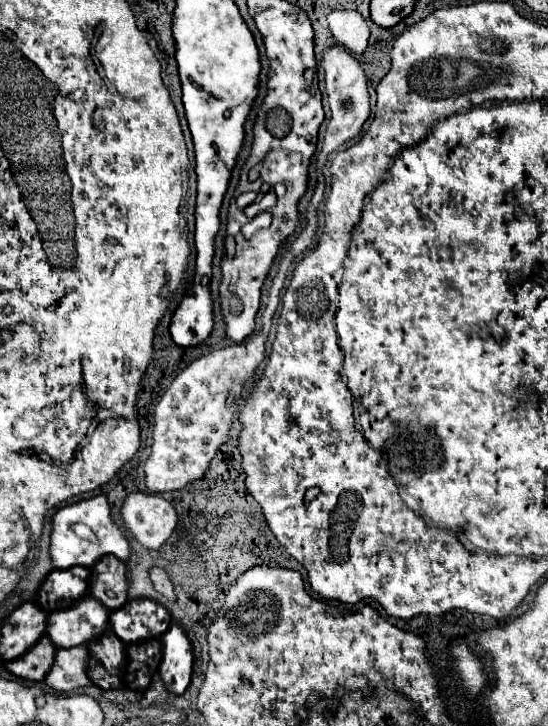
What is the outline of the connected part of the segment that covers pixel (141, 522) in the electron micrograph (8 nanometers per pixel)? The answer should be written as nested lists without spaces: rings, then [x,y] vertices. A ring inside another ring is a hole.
[[[130,493],[120,509],[124,525],[146,549],[160,549],[174,533],[178,515],[172,503],[160,495]]]

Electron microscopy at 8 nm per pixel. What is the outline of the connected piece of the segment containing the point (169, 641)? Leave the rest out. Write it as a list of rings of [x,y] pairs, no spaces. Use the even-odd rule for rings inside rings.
[[[172,623],[166,635],[162,635],[162,645],[164,645],[164,657],[160,663],[160,677],[168,687],[168,691],[182,695],[192,677],[192,665],[194,665],[192,643],[186,637],[180,623]]]

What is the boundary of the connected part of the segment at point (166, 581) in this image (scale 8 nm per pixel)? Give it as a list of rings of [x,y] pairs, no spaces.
[[[152,567],[152,569],[150,569],[150,579],[152,579],[154,589],[156,589],[158,593],[162,593],[162,595],[164,595],[166,599],[170,599],[170,601],[176,601],[172,581],[170,581],[168,573],[166,573],[162,567]]]

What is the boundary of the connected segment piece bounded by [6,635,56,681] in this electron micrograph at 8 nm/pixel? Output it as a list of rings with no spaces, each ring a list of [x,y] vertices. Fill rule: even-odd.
[[[44,635],[30,651],[26,651],[26,655],[8,661],[6,669],[22,679],[44,681],[46,671],[50,671],[54,665],[54,659],[56,659],[56,647],[48,639],[48,635]]]

